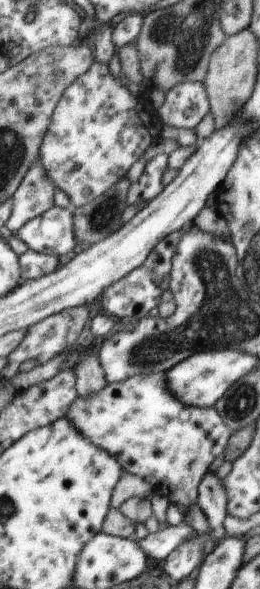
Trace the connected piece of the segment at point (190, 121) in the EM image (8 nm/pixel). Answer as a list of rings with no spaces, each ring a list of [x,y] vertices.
[[[185,82],[170,89],[163,106],[158,109],[161,124],[181,129],[195,129],[210,113],[210,103],[201,82]]]

